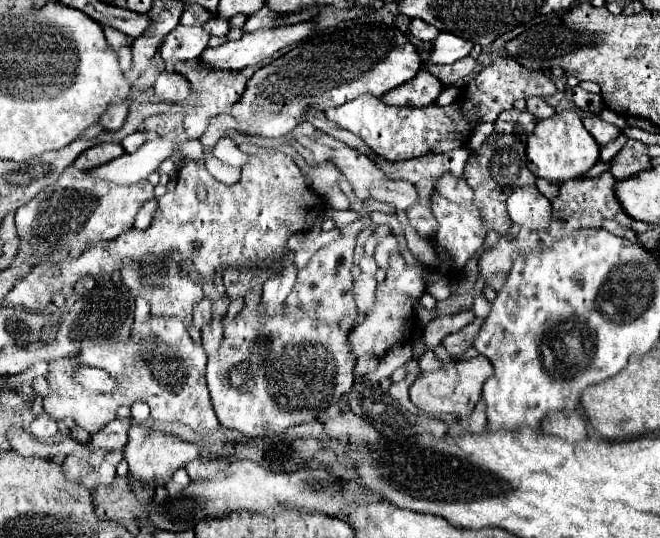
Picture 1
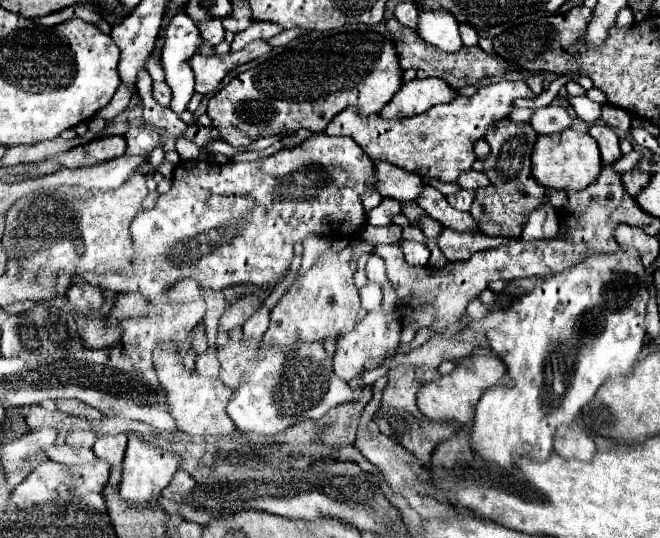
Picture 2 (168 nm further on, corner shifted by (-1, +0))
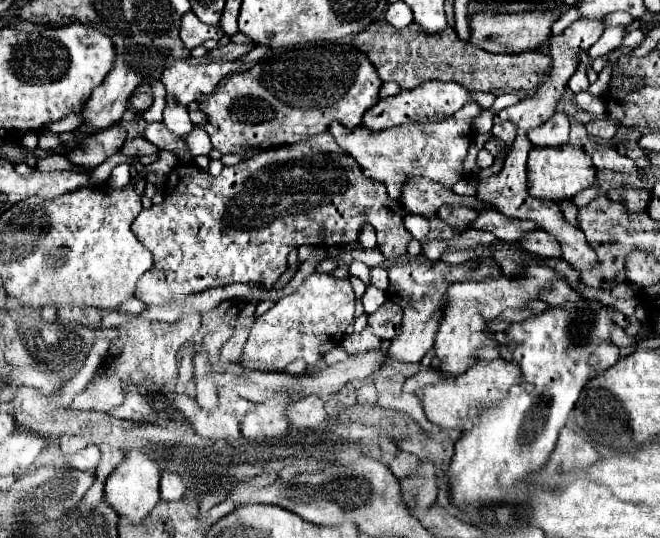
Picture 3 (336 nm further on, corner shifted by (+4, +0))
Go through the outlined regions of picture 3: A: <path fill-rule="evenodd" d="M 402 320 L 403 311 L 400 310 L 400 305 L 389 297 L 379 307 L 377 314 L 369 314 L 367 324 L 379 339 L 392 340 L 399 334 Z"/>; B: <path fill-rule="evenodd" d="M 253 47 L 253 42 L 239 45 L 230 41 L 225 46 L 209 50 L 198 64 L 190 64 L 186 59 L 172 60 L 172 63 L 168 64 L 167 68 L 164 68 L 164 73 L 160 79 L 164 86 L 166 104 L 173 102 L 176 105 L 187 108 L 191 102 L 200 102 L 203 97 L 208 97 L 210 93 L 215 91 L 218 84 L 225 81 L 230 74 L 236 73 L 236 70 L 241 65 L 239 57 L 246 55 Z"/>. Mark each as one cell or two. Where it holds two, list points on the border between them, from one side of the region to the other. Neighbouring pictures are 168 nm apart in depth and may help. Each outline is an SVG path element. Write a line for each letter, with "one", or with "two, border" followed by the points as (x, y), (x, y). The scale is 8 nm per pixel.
A: one
B: two, border (202, 60), (220, 60), (238, 60)

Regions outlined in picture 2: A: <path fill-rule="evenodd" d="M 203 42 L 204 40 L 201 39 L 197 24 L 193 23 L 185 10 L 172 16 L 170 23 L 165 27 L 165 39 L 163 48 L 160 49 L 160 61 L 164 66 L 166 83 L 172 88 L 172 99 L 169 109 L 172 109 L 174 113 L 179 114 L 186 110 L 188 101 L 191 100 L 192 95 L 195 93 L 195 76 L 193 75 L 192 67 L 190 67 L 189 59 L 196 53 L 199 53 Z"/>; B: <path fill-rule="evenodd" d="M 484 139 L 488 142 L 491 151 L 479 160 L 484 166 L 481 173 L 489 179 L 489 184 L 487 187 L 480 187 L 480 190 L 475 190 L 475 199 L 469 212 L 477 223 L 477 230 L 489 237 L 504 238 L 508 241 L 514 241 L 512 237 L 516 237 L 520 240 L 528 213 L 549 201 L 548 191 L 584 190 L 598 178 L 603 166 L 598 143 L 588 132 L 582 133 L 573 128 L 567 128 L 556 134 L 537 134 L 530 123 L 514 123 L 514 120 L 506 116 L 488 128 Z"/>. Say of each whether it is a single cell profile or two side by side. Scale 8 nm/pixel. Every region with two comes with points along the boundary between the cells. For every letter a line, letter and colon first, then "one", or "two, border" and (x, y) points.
A: one
B: two, border (537, 134), (530, 155), (530, 170), (532, 176), (548, 190)

